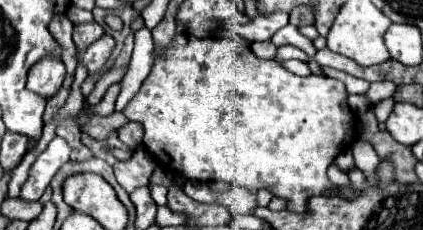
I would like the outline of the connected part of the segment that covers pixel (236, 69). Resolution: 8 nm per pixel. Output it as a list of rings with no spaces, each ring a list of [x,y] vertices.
[[[179,35],[167,51],[165,49],[161,49],[161,53],[155,51],[155,63],[151,67],[151,73],[147,75],[139,93],[131,99],[131,103],[125,107],[123,113],[129,121],[143,125],[143,145],[145,145],[147,153],[161,167],[167,165],[171,171],[179,171],[185,179],[223,181],[223,183],[231,183],[231,185],[237,185],[243,189],[271,189],[271,193],[275,197],[281,197],[287,201],[287,209],[293,213],[305,213],[311,197],[325,195],[325,193],[329,193],[329,189],[335,189],[335,185],[327,177],[327,167],[333,163],[333,159],[343,149],[349,147],[351,129],[357,125],[355,115],[347,107],[347,91],[345,91],[345,85],[341,81],[329,79],[325,75],[307,75],[307,77],[293,75],[291,71],[287,71],[279,63],[259,59],[259,57],[255,57],[255,53],[247,45],[241,45],[241,43],[227,39],[227,37],[213,37],[209,41],[201,41],[201,39],[191,37],[191,35]]]

